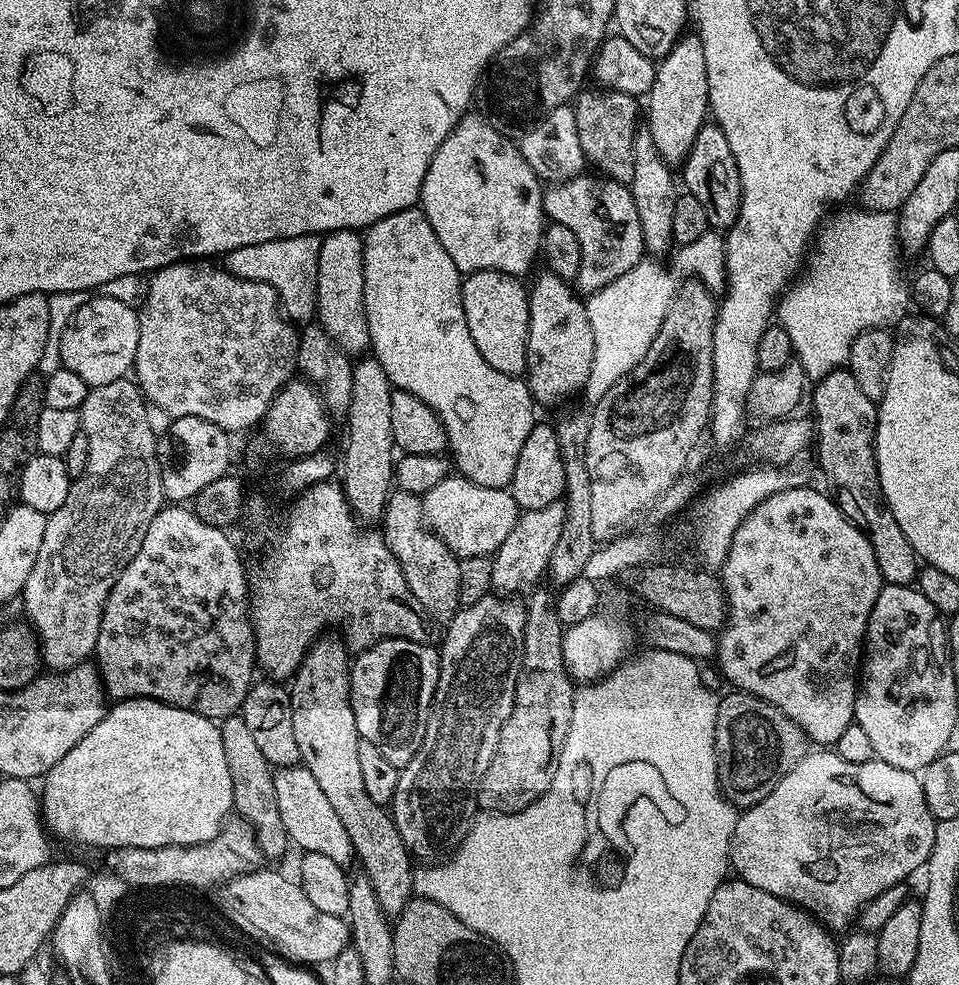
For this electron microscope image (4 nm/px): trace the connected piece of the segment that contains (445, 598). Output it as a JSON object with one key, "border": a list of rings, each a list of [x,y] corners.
{"border":[[[393,491],[384,508],[382,531],[389,550],[402,566],[402,574],[406,574],[410,594],[414,594],[414,598],[418,598],[418,602],[422,602],[422,606],[426,606],[428,613],[438,622],[453,620],[462,607],[458,594],[460,560],[450,546],[442,542],[439,534],[432,531],[424,517],[423,499],[409,492]]]}

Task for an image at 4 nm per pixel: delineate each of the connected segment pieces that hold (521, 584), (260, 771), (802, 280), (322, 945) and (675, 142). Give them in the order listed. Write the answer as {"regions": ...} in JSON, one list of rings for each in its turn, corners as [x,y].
{"regions":[[[[557,502],[550,506],[542,506],[542,510],[521,511],[516,519],[514,530],[506,537],[506,542],[491,557],[492,587],[500,594],[520,594],[527,584],[535,582],[539,576],[543,577],[548,570],[550,553],[562,535],[564,514],[566,508],[563,503]]],[[[243,715],[228,716],[219,721],[222,734],[222,750],[226,753],[226,767],[230,770],[232,783],[232,806],[235,815],[252,827],[254,838],[265,861],[276,860],[290,849],[286,826],[278,814],[278,798],[274,795],[274,766],[266,762],[262,750],[246,726]]],[[[859,211],[832,214],[821,223],[806,267],[779,297],[778,323],[790,334],[795,359],[806,370],[847,365],[854,338],[871,328],[888,328],[890,322],[880,311],[906,300],[906,276],[904,280],[896,253],[897,217],[890,212]]],[[[264,871],[247,872],[219,885],[218,908],[225,919],[256,942],[265,936],[280,956],[295,965],[327,965],[338,958],[338,954],[350,944],[350,925],[347,919],[317,910],[293,877],[291,880],[280,872]]],[[[681,35],[674,47],[656,64],[654,86],[650,86],[646,97],[646,131],[654,138],[658,154],[667,164],[683,165],[684,159],[698,138],[698,130],[709,119],[708,95],[710,82],[706,78],[706,54],[699,35]]]]}

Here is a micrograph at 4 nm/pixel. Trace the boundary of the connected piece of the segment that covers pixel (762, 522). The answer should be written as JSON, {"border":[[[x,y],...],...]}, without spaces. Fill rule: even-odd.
{"border":[[[801,486],[787,488],[781,492],[770,494],[748,517],[734,530],[734,538],[728,546],[724,564],[718,569],[720,584],[724,587],[726,615],[724,626],[719,629],[720,641],[716,644],[716,656],[720,659],[720,672],[732,683],[733,689],[749,692],[751,696],[762,698],[773,704],[790,722],[794,722],[809,741],[816,746],[834,746],[842,735],[842,730],[850,726],[856,719],[856,694],[858,691],[858,657],[862,652],[864,631],[868,628],[870,610],[878,598],[882,587],[878,564],[874,562],[874,552],[868,541],[868,533],[856,524],[851,524],[844,517],[844,512],[836,505],[827,491],[819,492],[816,488]]]}

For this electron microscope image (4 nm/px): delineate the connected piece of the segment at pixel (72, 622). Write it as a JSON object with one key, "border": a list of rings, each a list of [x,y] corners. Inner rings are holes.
{"border":[[[125,378],[114,382],[106,382],[106,386],[89,388],[86,394],[86,402],[82,402],[82,406],[78,410],[80,413],[80,430],[86,434],[86,438],[90,442],[90,462],[86,462],[86,470],[82,470],[80,477],[73,480],[70,494],[66,494],[66,502],[62,502],[62,506],[58,506],[58,510],[47,513],[46,534],[42,534],[42,546],[38,549],[38,559],[34,561],[34,570],[30,570],[30,578],[26,578],[26,586],[22,593],[24,612],[28,615],[26,617],[27,623],[34,629],[34,635],[39,641],[43,663],[47,667],[49,664],[52,667],[49,669],[53,673],[59,674],[65,672],[67,668],[83,664],[95,653],[96,643],[98,642],[98,626],[102,618],[102,610],[106,606],[106,598],[110,594],[118,574],[122,574],[122,570],[126,570],[126,566],[130,566],[130,558],[134,558],[134,554],[138,554],[138,546],[142,546],[142,538],[146,534],[150,522],[154,522],[154,518],[159,514],[161,508],[165,507],[166,501],[162,490],[162,478],[160,477],[160,459],[156,456],[156,441],[158,438],[150,428],[147,418],[148,408],[149,405],[145,401],[139,384],[136,383],[135,379]]]}

